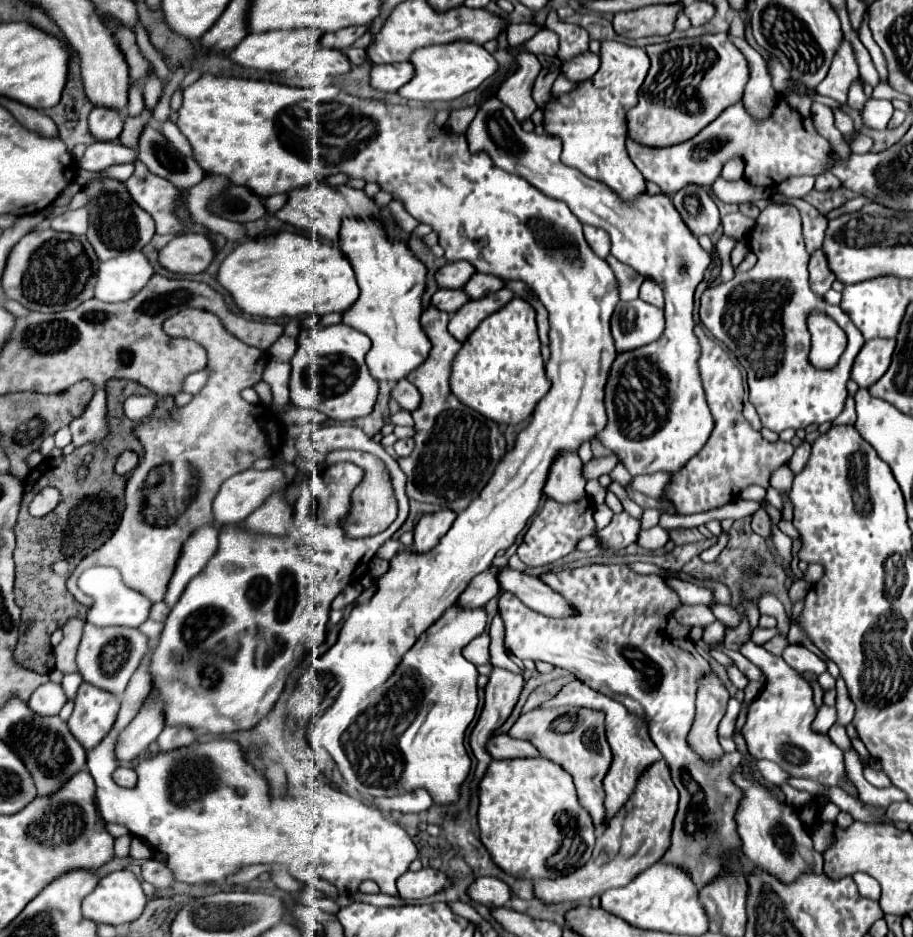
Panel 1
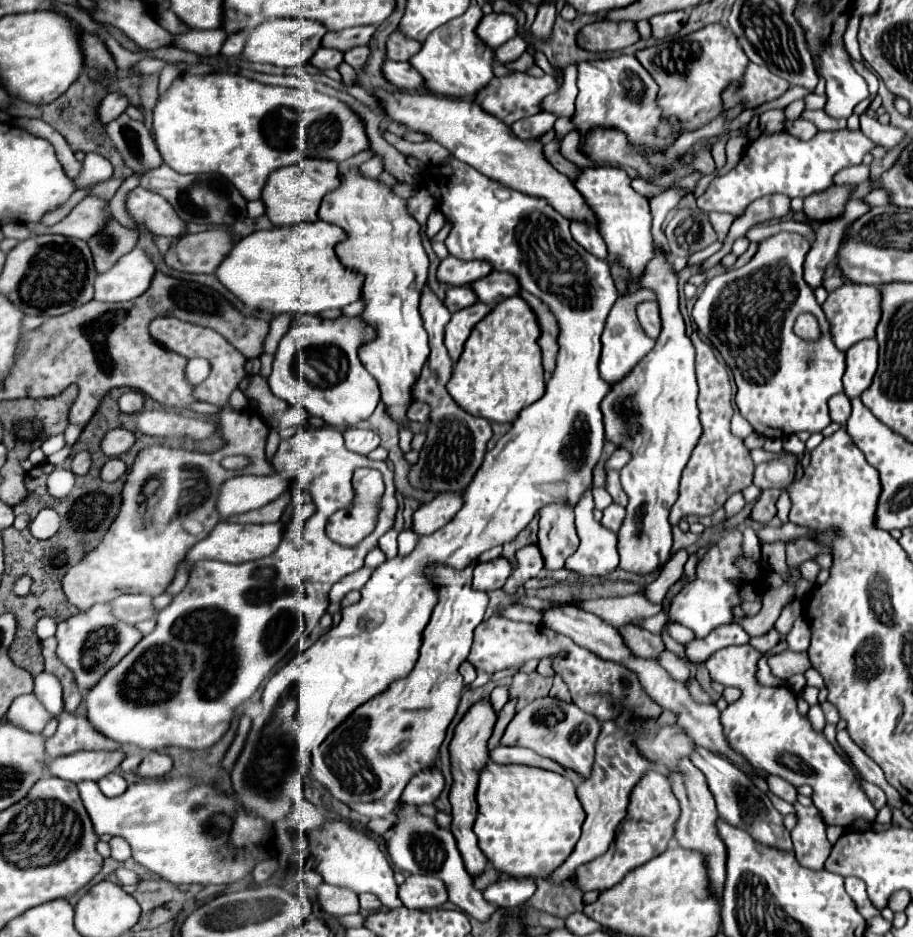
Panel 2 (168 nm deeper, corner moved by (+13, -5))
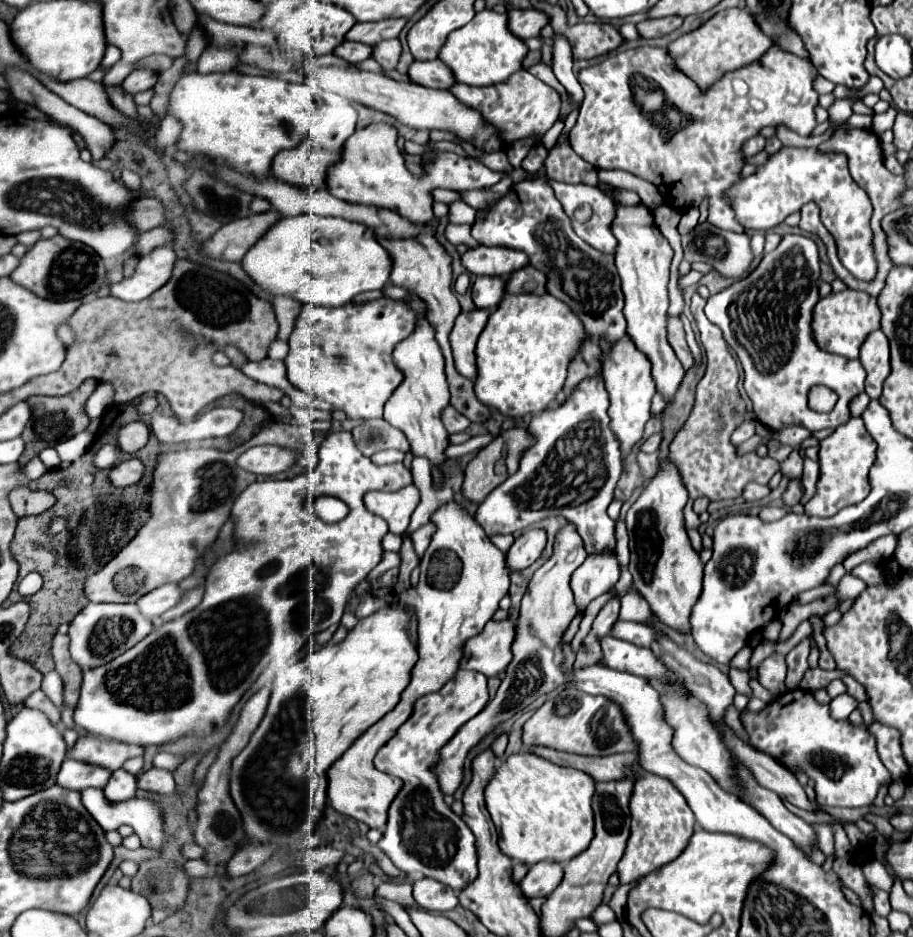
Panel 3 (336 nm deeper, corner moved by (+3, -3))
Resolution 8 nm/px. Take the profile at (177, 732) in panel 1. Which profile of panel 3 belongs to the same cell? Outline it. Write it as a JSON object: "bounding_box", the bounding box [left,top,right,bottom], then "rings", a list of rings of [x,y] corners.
{"bounding_box":[138,767,174,797],"rings":[[[152,767],[150,771],[144,771],[142,777],[138,777],[138,787],[142,791],[150,791],[150,793],[170,797],[174,793],[174,779],[172,779],[170,771]]]}

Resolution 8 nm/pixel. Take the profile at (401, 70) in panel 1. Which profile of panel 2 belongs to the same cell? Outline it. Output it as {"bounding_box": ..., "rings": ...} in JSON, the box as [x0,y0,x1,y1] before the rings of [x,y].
{"bounding_box":[382,61,422,91],"rings":[[[386,61],[382,65],[382,73],[388,79],[388,83],[392,83],[394,87],[398,87],[402,91],[412,91],[412,89],[422,87],[422,77],[418,75],[418,71],[410,63]]]}

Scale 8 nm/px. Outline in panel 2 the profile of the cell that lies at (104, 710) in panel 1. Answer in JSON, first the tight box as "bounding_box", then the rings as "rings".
{"bounding_box":[46,709,118,757],"rings":[[[78,709],[76,713],[62,711],[58,717],[58,729],[56,733],[46,739],[46,753],[48,757],[60,757],[70,755],[80,749],[116,749],[118,743],[112,739],[106,739],[100,731],[92,727],[86,713]]]}

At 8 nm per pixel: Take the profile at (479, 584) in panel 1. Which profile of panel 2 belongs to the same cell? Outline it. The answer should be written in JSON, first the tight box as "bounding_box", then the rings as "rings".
{"bounding_box":[472,557,510,591],"rings":[[[502,557],[490,561],[490,563],[478,563],[474,567],[474,579],[472,579],[472,587],[474,591],[496,591],[504,585],[504,581],[510,575],[510,563]]]}

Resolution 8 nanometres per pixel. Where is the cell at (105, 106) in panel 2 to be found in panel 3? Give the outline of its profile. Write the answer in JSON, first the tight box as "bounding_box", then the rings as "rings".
{"bounding_box":[122,69,158,93],"rings":[[[134,69],[122,83],[122,87],[128,91],[128,93],[138,93],[138,91],[144,91],[148,87],[154,87],[158,81],[158,73],[152,71],[152,69]]]}

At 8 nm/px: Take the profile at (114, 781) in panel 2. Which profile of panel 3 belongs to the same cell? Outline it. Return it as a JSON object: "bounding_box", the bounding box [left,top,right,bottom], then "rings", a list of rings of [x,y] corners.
{"bounding_box":[104,769,136,803],"rings":[[[124,769],[114,771],[108,785],[104,787],[104,795],[110,803],[128,801],[132,795],[136,795],[136,777]]]}

